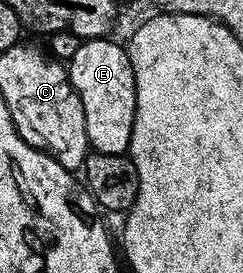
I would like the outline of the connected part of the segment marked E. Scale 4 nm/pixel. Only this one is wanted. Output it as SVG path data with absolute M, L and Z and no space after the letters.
M105 37L82 40L79 51L67 62L67 70L83 103L90 150L107 155L128 154L137 110L137 88L126 46Z

